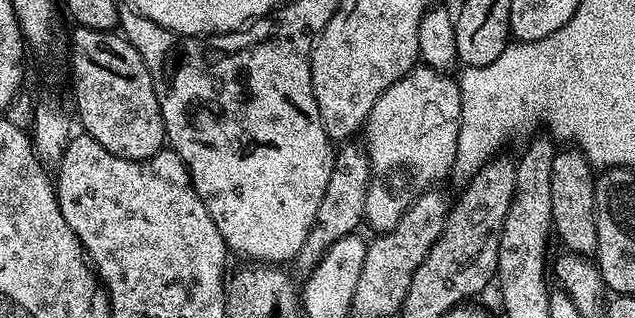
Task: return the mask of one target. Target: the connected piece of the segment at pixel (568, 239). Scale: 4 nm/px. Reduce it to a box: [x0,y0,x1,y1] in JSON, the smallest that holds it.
[551,148,597,256]

